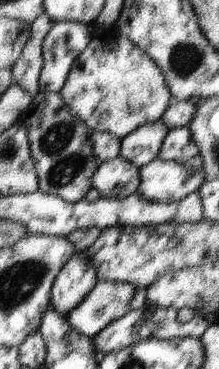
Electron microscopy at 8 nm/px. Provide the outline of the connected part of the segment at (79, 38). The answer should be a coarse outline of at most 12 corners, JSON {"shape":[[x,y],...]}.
{"shape":[[55,22],[42,42],[39,92],[61,92],[92,41],[87,24]]}

